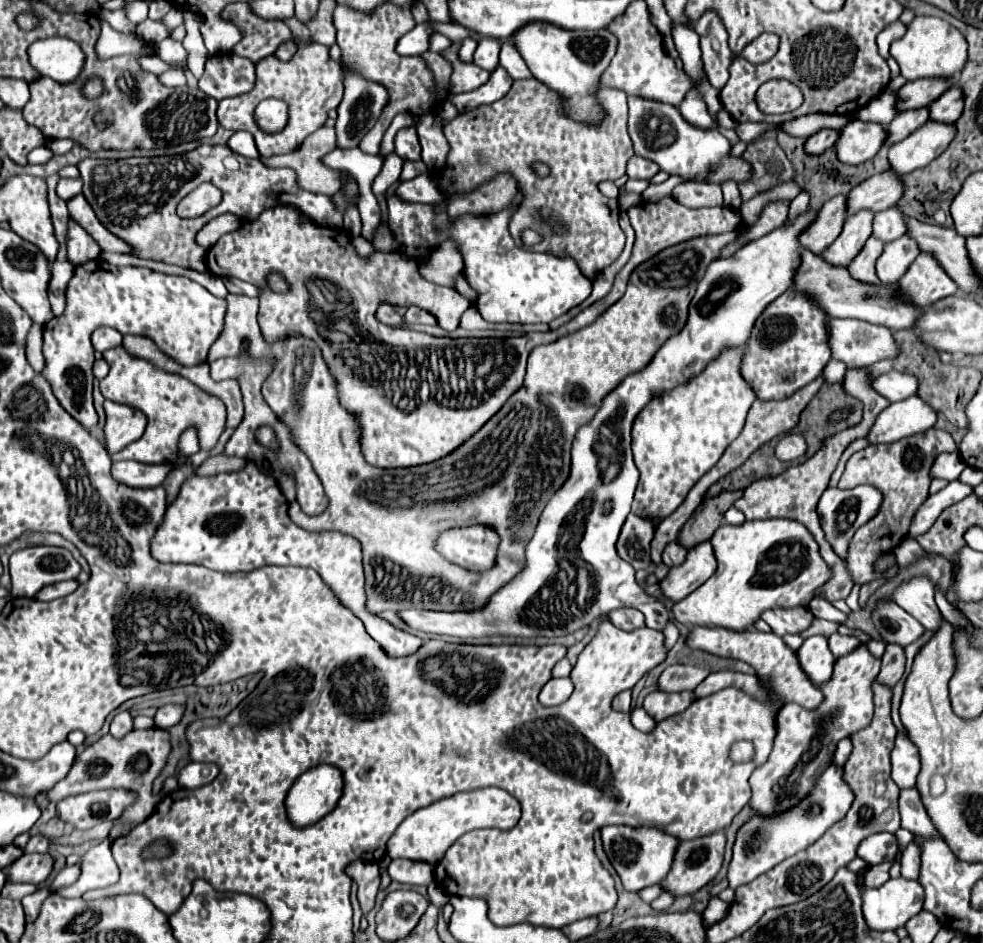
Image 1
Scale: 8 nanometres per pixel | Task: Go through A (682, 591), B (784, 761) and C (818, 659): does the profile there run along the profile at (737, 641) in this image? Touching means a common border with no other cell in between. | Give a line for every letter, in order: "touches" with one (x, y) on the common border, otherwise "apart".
A: apart
B: touches (807, 708)
C: touches (803, 671)

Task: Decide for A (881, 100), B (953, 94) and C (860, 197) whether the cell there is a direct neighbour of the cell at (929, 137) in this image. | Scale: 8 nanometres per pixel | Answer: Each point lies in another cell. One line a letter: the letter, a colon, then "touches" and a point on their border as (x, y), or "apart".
A: apart
B: touches (940, 122)
C: touches (895, 172)

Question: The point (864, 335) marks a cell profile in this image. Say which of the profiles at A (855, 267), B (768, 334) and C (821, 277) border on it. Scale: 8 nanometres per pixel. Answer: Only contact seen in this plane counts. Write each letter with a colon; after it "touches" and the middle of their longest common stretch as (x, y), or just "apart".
A: apart
B: touches (827, 339)
C: touches (863, 320)

